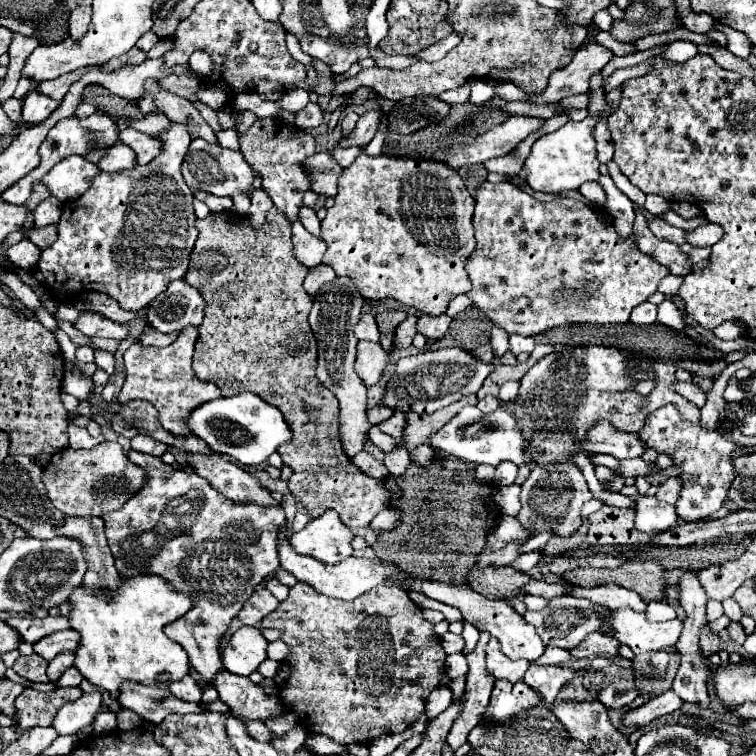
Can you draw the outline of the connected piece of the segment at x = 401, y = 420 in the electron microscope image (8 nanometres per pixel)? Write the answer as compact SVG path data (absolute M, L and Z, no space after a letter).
M400 411L393 413L388 421L380 423L378 427L380 431L384 431L384 433L391 435L394 438L394 441L396 441L396 445L404 445L404 427L406 427L406 417L404 417Z

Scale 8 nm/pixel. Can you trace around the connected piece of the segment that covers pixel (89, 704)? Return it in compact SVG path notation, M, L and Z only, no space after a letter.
M84 693L80 699L62 705L56 711L50 725L58 731L58 735L74 735L94 721L100 705L102 705L100 693Z

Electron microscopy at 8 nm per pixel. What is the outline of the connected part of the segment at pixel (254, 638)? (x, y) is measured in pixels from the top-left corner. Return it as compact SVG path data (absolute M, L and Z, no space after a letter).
M240 627L222 651L222 665L234 675L248 677L266 659L268 641L256 627Z

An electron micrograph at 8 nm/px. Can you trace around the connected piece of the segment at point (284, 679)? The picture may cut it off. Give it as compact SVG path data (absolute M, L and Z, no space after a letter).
M296 583L290 589L290 595L286 601L282 601L278 605L276 611L272 611L268 617L264 617L260 621L260 629L280 629L282 635L280 639L290 647L290 655L286 655L284 661L280 661L280 667L274 675L274 683L278 687L278 697L284 703L286 709L294 711L298 715L298 723L308 731L308 733L318 733L318 735L326 735L332 741L340 743L340 745L350 745L350 743L362 743L368 745L372 739L380 737L380 735L396 735L402 733L408 725L412 725L420 713L424 713L424 701L430 695L432 689L436 689L444 677L444 661L446 661L446 653L440 645L438 635L434 633L434 625L428 623L422 617L422 611L412 603L412 599L408 597L408 593L404 589L398 587L388 587L388 585L380 585L376 587L376 591L370 591L366 595L360 595L354 601L340 601L340 599L332 599L332 597L324 597L322 593L316 593L308 583Z

